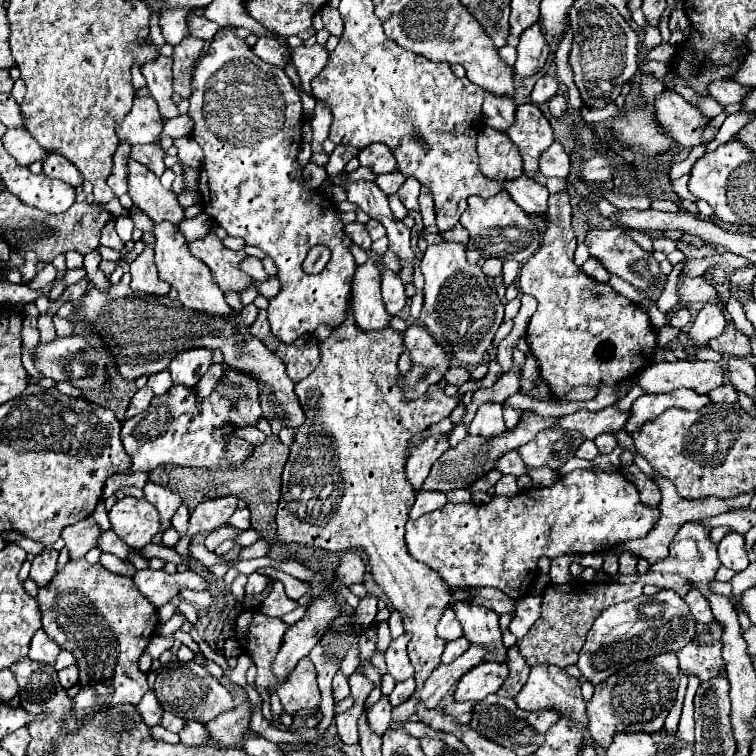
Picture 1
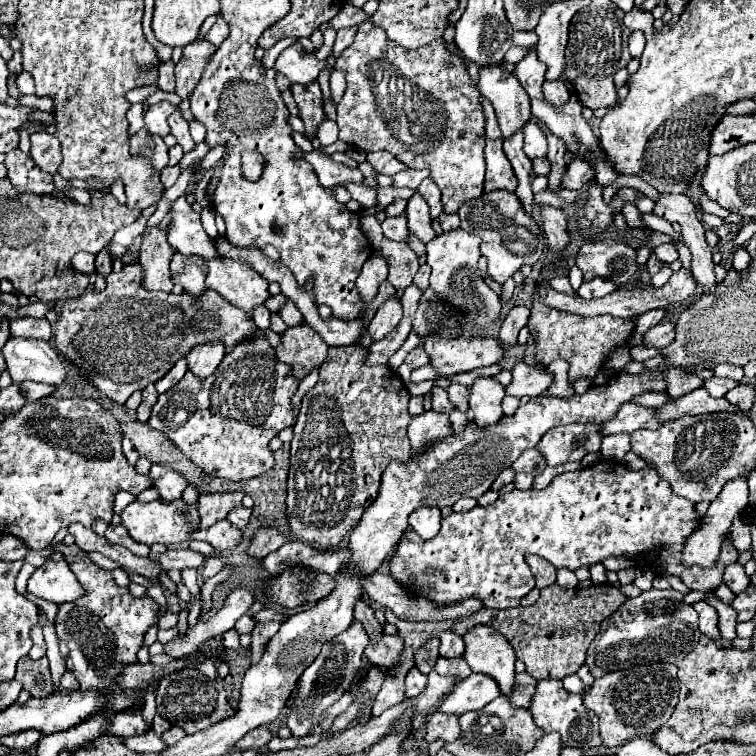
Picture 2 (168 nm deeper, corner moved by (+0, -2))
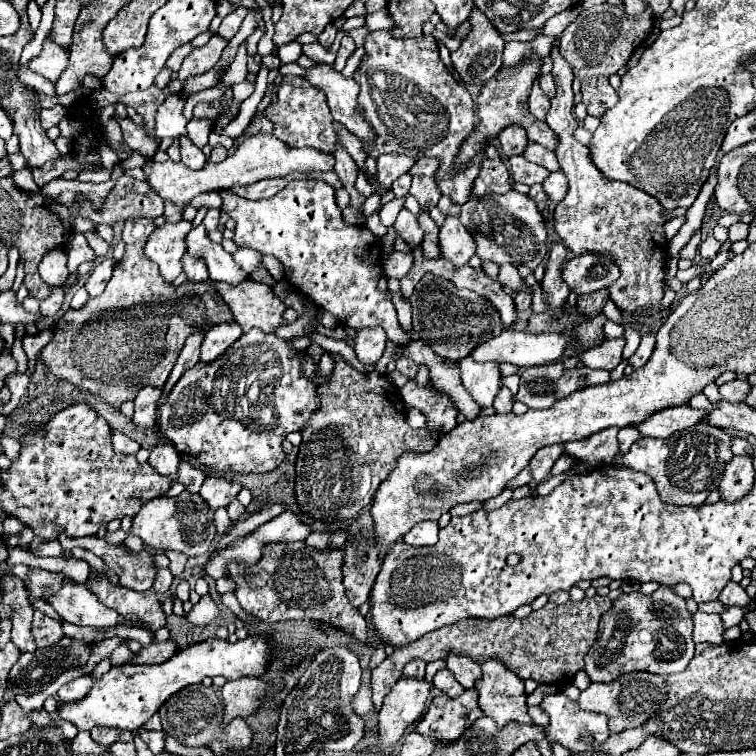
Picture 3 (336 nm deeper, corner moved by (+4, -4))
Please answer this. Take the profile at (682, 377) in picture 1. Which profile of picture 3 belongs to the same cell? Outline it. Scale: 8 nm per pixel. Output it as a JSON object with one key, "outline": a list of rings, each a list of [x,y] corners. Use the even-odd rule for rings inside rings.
{"outline":[[[733,380],[733,382],[729,382],[729,384],[719,386],[719,392],[721,392],[723,400],[727,400],[727,402],[731,402],[731,404],[741,404],[741,402],[745,402],[749,390],[751,390],[751,384],[745,382],[745,380]]]}

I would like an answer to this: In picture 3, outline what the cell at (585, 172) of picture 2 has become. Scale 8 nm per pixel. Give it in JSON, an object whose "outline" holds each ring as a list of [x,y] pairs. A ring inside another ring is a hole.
{"outline":[[[563,170],[551,172],[547,176],[547,180],[543,182],[543,192],[547,194],[547,198],[551,202],[561,202],[565,198],[565,194],[567,194],[567,180],[565,180]]]}

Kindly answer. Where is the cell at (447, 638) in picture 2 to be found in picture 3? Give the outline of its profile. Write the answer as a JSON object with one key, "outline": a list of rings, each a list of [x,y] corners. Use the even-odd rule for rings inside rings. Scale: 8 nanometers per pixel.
{"outline":[[[447,656],[445,658],[447,662],[447,668],[455,674],[455,678],[459,680],[459,684],[465,688],[465,690],[471,690],[475,688],[475,682],[481,680],[481,666],[479,662],[475,662],[473,658],[467,658],[467,656]]]}

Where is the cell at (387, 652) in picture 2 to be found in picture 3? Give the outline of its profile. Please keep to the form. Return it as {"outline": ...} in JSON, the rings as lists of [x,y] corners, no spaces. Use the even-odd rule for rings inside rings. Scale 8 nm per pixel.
{"outline":[[[273,542],[261,552],[261,562],[253,566],[231,562],[227,572],[235,582],[235,596],[241,606],[263,622],[309,618],[341,628],[359,642],[369,642],[365,618],[355,606],[349,606],[345,598],[341,566],[343,550],[317,550],[305,542]]]}

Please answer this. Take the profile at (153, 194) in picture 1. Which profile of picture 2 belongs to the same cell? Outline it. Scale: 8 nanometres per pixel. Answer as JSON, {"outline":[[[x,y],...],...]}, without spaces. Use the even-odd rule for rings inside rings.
{"outline":[[[183,196],[171,204],[167,214],[171,218],[167,224],[167,240],[177,252],[185,256],[197,254],[201,258],[219,256],[213,246],[213,240],[207,236],[207,232],[201,226],[199,214],[187,204]]]}

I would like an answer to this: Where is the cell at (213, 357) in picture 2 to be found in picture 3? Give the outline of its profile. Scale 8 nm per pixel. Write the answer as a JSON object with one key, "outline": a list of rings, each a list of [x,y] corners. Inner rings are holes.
{"outline":[[[217,324],[211,330],[207,330],[203,346],[201,346],[201,362],[213,362],[217,356],[221,356],[239,336],[243,330],[233,324]]]}

